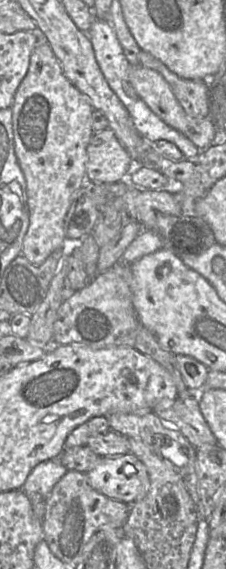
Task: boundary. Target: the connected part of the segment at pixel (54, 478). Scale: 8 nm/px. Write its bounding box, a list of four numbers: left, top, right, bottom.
[21,459,67,506]

